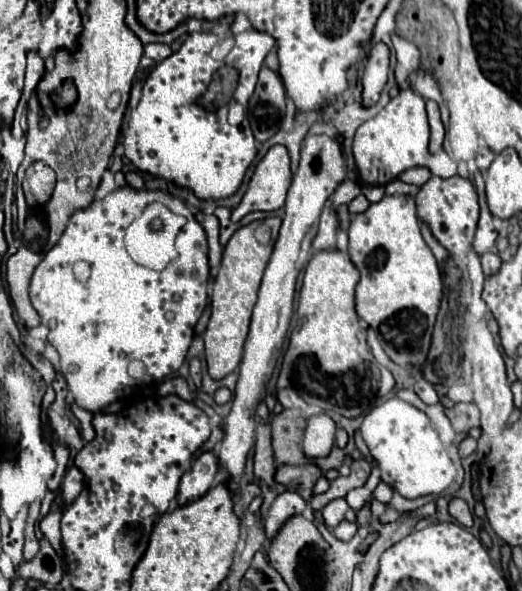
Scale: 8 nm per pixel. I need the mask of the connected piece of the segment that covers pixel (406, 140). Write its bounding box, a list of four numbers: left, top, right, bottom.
[353,35,457,187]

